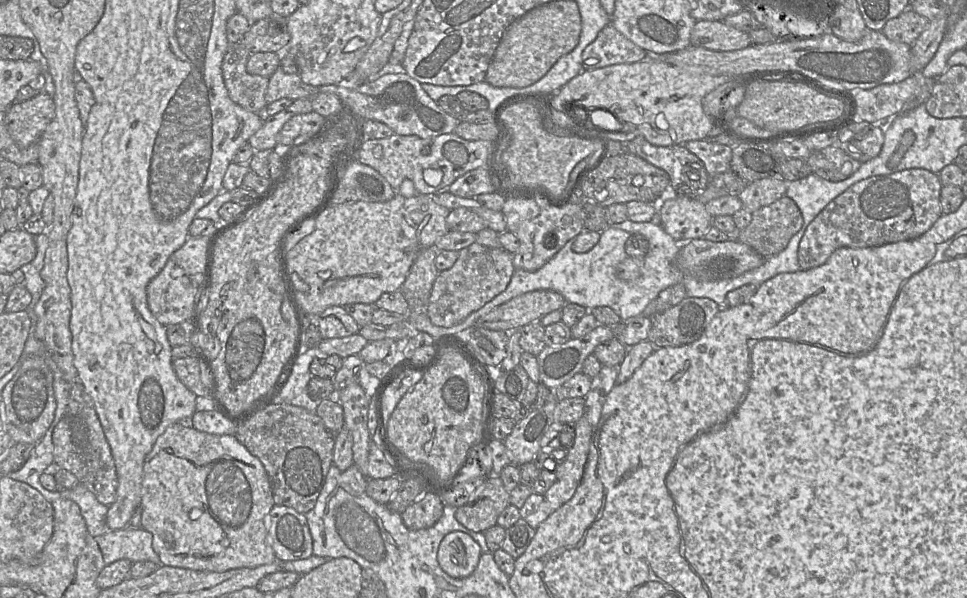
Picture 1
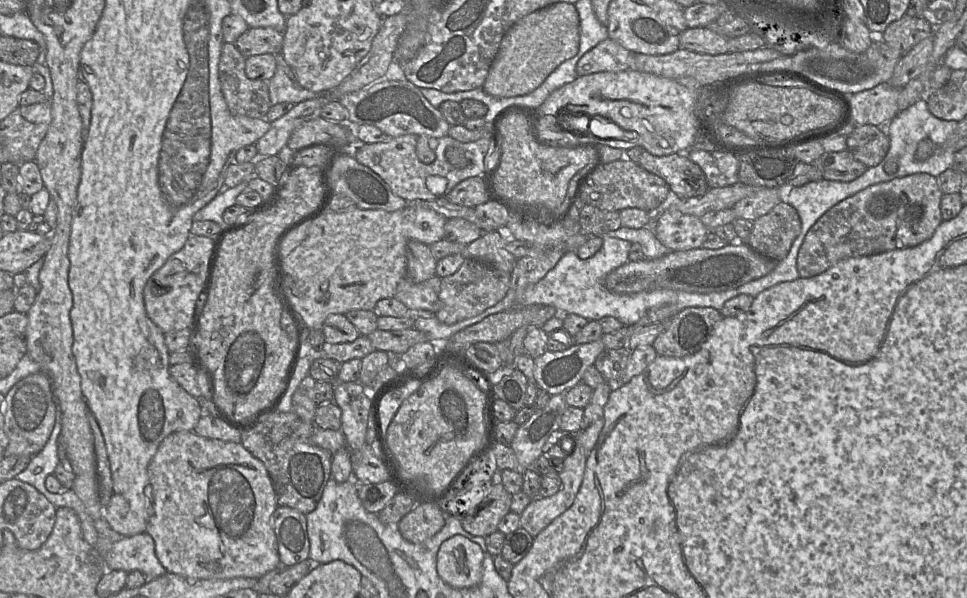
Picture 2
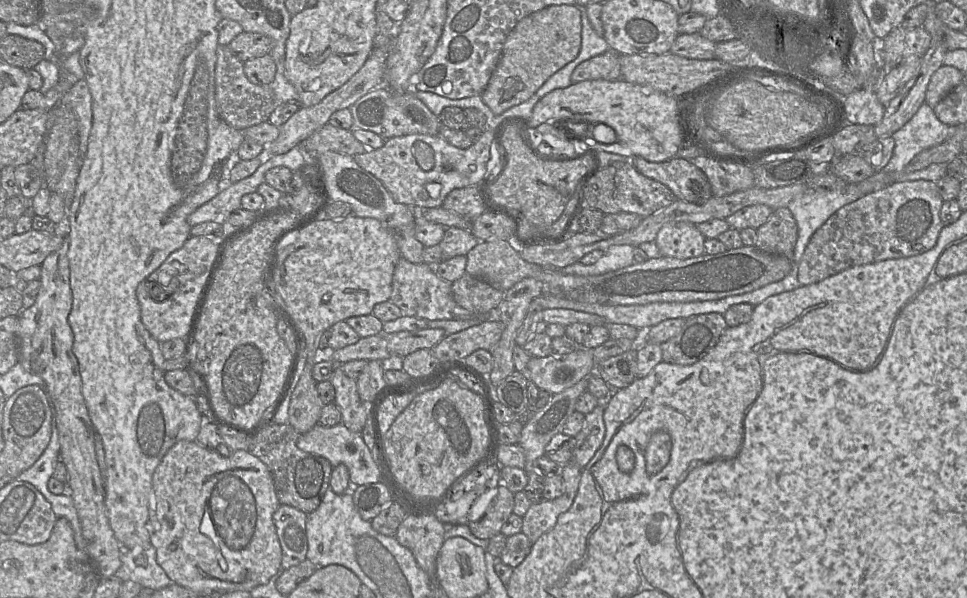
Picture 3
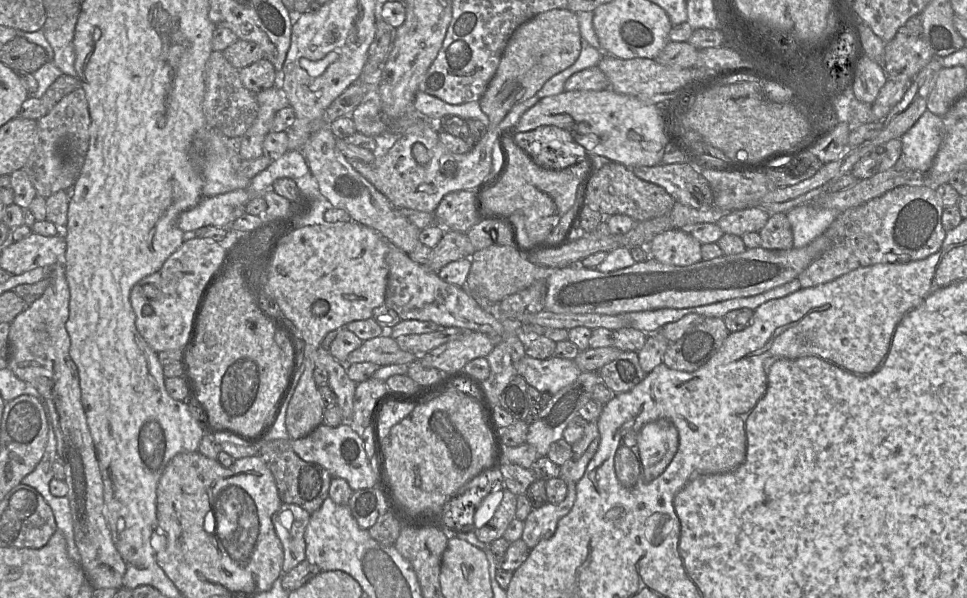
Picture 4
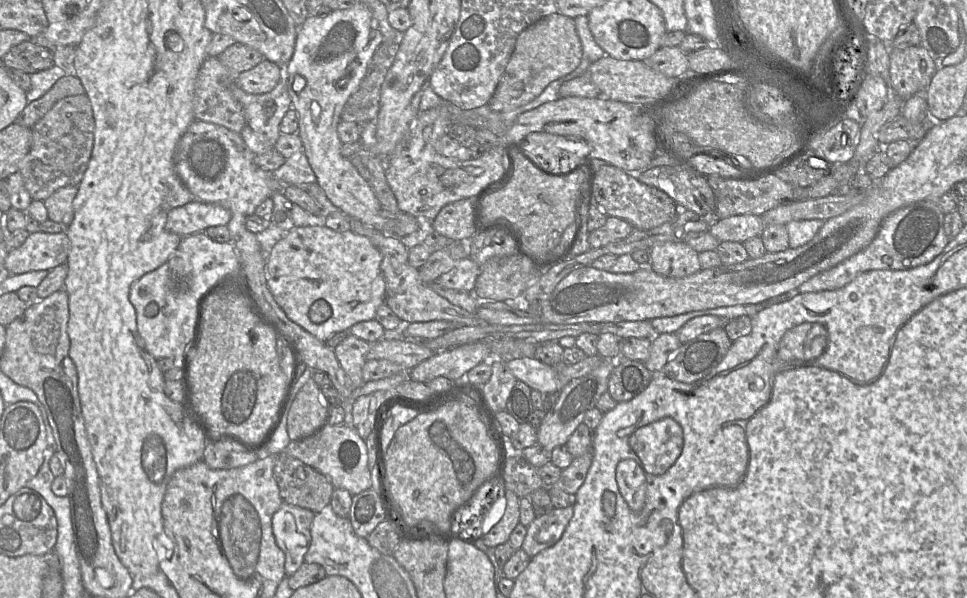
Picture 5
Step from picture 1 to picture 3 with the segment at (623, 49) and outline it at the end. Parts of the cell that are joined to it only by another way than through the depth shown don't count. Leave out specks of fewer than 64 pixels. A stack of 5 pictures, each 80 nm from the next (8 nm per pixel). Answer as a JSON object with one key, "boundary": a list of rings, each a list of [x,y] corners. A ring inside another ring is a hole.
{"boundary":[[[613,50],[594,56],[578,64],[571,75],[571,82],[577,83],[585,80],[608,80],[620,79],[619,55]]]}

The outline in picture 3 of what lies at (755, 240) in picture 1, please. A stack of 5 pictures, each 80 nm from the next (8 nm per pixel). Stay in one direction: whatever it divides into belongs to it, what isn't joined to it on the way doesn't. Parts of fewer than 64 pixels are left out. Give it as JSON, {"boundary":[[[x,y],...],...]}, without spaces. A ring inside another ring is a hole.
{"boundary":[[[782,207],[774,210],[769,219],[757,229],[755,248],[791,260],[797,239],[796,220],[788,207]]]}

